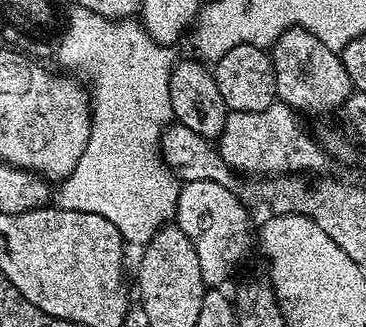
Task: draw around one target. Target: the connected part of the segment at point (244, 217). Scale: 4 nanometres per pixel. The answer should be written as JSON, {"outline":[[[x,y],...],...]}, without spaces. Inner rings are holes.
{"outline":[[[190,181],[178,192],[175,223],[190,239],[199,259],[201,276],[208,288],[221,287],[243,260],[253,243],[249,210],[237,193],[215,181]]]}

